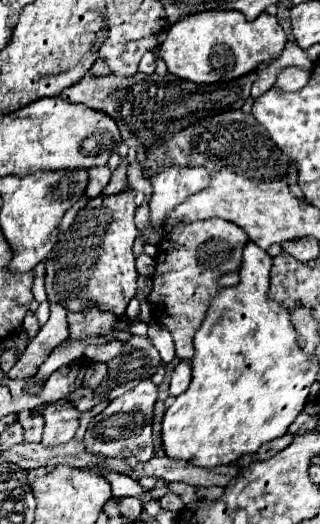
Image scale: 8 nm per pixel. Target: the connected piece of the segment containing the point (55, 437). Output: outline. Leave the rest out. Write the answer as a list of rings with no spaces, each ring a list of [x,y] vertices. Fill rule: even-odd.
[[[54,402],[46,408],[44,412],[44,434],[42,434],[42,444],[44,446],[58,446],[66,444],[74,438],[74,432],[78,428],[78,416],[80,412],[70,404],[70,402]]]

